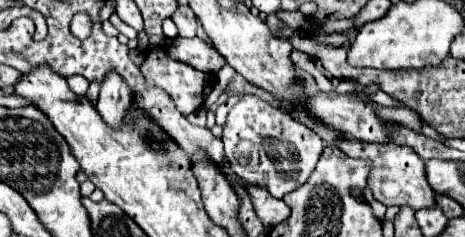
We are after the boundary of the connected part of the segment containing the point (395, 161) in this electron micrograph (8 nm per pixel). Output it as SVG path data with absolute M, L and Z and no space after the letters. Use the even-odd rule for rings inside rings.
M347 137L339 139L335 145L343 149L349 157L369 157L373 161L373 169L369 173L369 187L373 191L373 197L383 205L409 205L417 211L435 203L433 191L425 179L425 163L423 159L419 159L419 155L415 155L415 151L411 151L411 147L395 143L363 143Z

